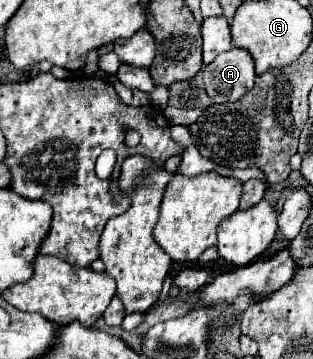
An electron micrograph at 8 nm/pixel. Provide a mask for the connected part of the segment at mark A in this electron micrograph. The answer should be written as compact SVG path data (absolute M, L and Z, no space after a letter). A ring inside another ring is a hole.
M241 48L219 54L203 68L203 82L209 98L215 104L239 100L245 92L251 90L255 82L251 54Z

